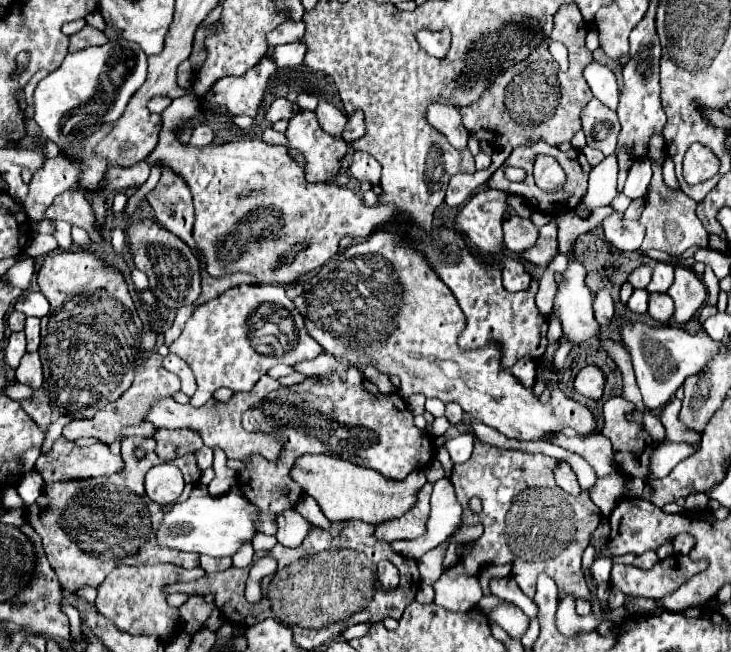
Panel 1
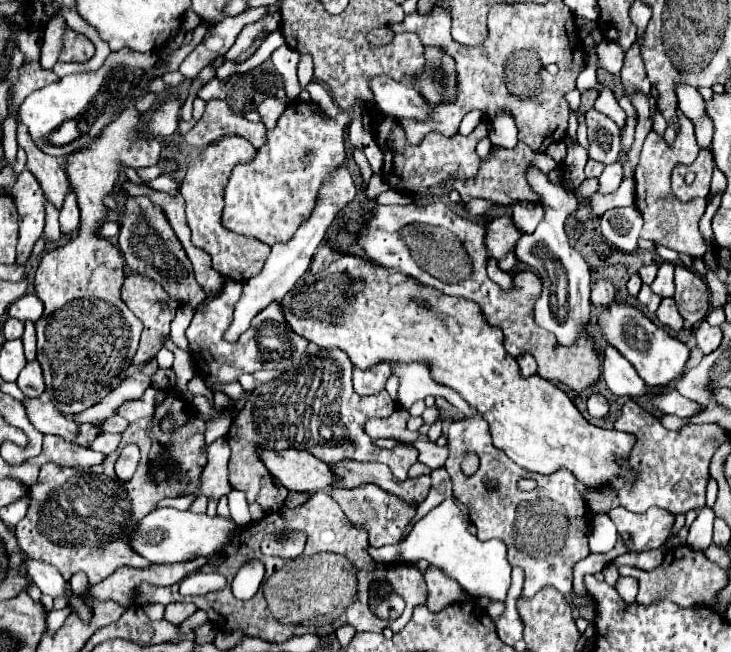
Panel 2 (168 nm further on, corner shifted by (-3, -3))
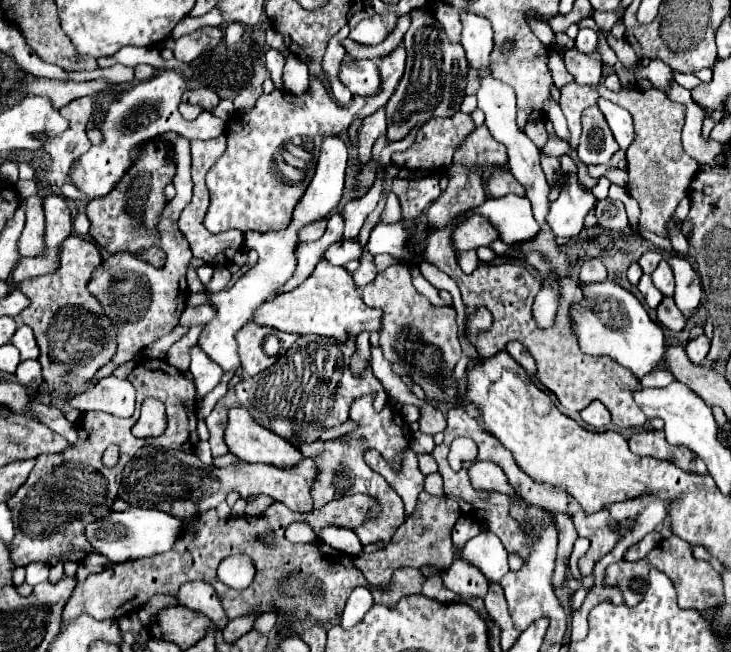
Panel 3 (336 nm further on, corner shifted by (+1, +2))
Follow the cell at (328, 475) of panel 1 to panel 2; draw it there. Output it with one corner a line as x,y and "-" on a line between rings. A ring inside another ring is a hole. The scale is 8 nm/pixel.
259,447
259,459
277,477
289,491
309,491
319,487
329,487
335,481
335,475
329,471
329,465
319,461
307,451
283,449
271,451

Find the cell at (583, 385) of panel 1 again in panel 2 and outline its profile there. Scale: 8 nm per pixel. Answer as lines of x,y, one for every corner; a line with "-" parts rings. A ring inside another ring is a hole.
591,395
589,401
587,401
587,411
589,411
591,417
601,419
601,417
605,417
609,413
609,403
607,403
607,399
603,395

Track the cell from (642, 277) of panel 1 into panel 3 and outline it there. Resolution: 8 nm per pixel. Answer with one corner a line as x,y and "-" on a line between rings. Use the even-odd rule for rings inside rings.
655,250
655,252
645,252
645,254
639,258
639,266
643,268
645,274
653,274
653,270
655,270
657,264
661,262
661,258
663,258
663,254
661,254
659,250

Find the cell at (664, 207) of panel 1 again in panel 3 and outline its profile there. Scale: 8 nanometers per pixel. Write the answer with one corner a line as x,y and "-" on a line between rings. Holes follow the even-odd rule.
603,84
597,86
599,96
607,98
625,110
631,112
633,116
633,126
635,126
635,140
627,148
627,190
633,198
639,200
641,206
641,222
639,226
655,232
661,238
669,238
667,222
673,218
679,202
687,196
689,184
697,172
697,162
687,156
681,144
681,128
685,120
685,108
683,104
677,104
667,98
665,92
653,88
649,92
641,90
621,90
621,92
611,92

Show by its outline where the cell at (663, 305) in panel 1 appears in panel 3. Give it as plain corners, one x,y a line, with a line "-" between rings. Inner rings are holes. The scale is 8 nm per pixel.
663,298
663,302
661,302
659,308
657,308
657,320
659,320
663,326
667,326
669,330
673,330
673,332
683,330
683,326
685,326
685,316
683,316
681,310
675,306
673,298

